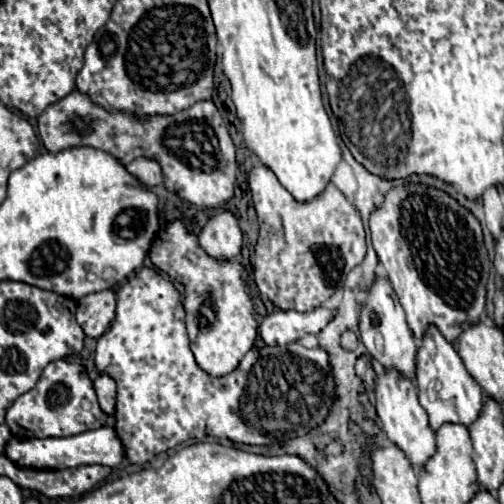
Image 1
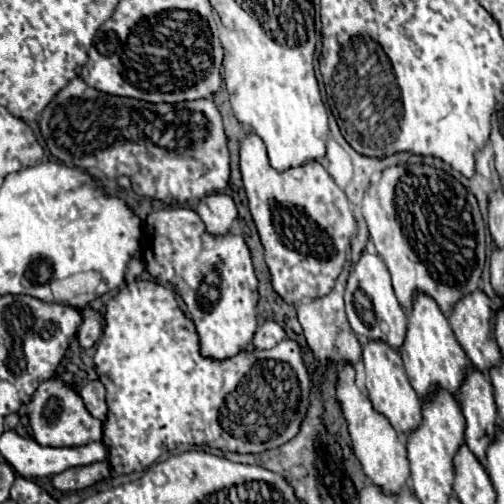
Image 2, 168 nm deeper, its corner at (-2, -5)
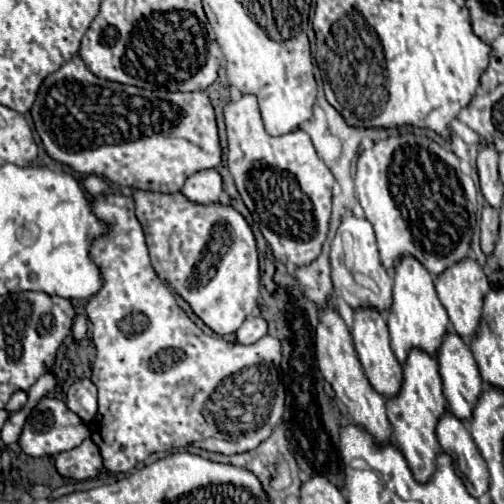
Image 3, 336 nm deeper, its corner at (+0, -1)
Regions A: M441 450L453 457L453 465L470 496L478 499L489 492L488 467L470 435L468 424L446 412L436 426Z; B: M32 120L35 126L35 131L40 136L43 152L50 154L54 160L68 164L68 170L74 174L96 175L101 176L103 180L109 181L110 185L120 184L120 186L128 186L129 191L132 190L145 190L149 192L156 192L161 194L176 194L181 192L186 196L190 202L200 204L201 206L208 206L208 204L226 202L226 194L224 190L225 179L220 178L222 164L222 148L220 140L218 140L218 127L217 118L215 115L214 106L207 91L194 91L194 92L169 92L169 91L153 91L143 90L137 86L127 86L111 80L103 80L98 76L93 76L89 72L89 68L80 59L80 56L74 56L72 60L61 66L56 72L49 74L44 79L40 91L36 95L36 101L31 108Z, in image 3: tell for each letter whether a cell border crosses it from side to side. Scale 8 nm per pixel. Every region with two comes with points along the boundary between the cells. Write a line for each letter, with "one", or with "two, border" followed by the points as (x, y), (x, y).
A: one
B: two, border (219, 169), (211, 168), (197, 171), (183, 183), (181, 191)

